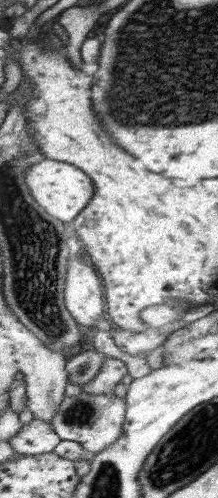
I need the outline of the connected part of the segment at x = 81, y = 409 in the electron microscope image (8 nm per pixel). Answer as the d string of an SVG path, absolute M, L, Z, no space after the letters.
M83 389L78 396L66 396L62 400L62 405L58 407L51 424L62 440L80 442L86 451L90 454L96 454L112 446L122 436L126 411L126 398L119 398L114 395L105 396L104 394L97 396L85 392Z

